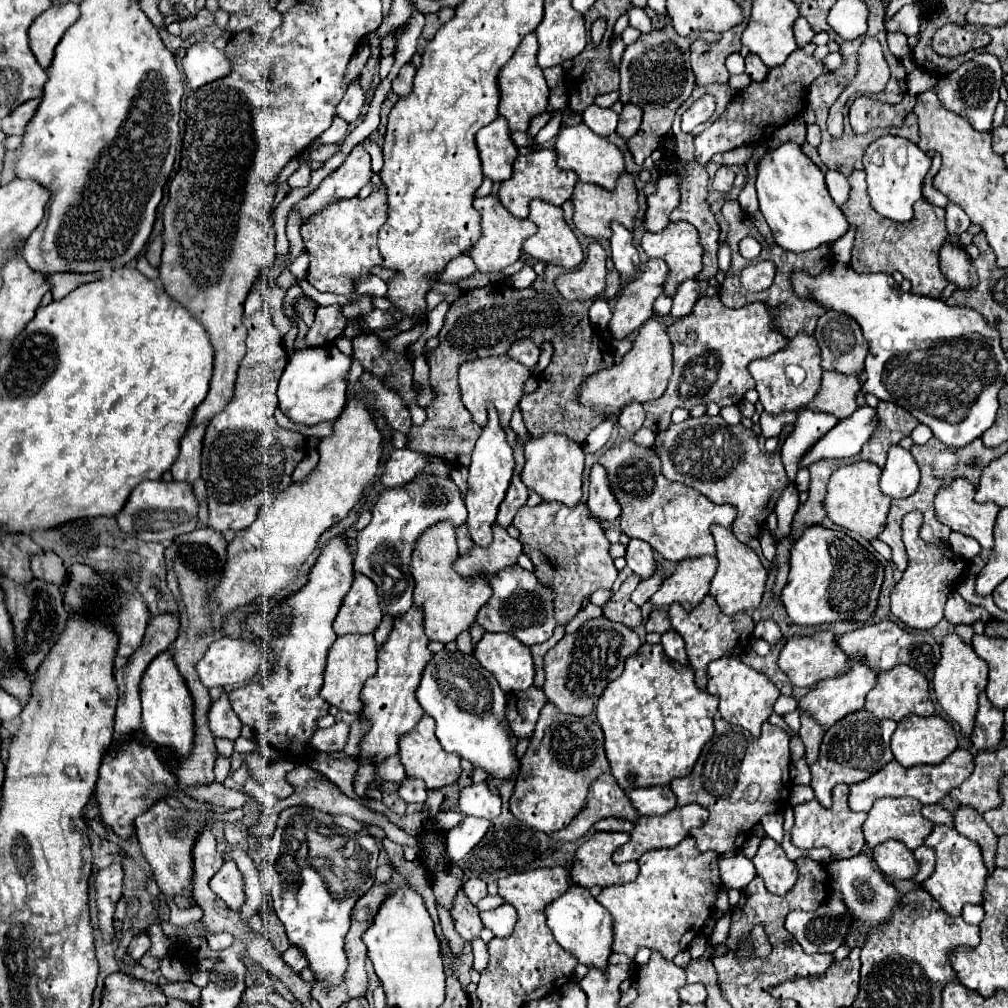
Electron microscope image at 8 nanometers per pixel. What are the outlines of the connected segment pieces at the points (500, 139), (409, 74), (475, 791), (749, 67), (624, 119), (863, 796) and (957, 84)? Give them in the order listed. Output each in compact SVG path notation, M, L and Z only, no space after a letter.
M498 116L476 134L476 146L482 160L484 176L494 182L504 182L512 176L512 164L518 156L518 148L510 138L506 118Z
M404 64L402 68L400 68L400 74L394 78L394 82L392 82L392 90L398 94L398 96L406 96L406 94L410 94L410 90L412 90L412 80L414 80L414 72L416 72L416 68L412 66L412 64Z
M486 782L460 788L458 806L468 816L480 816L480 818L494 820L494 818L498 818L500 804L502 804L500 796L494 794Z
M748 54L746 56L746 74L754 82L762 82L766 78L766 74L768 74L768 66L764 66L764 62L756 54Z
M624 104L624 110L620 112L620 120L618 120L618 130L616 134L622 136L624 140L632 138L632 134L638 130L642 120L642 110L634 104Z
M958 748L954 750L944 762L934 764L934 766L914 766L914 768L904 768L900 766L896 760L888 762L882 770L878 770L878 774L872 774L870 778L858 782L858 784L850 784L850 794L848 794L848 806L854 812L868 812L874 804L874 800L878 798L886 798L886 796L910 796L916 798L922 804L936 804L940 802L946 794L950 794L950 790L958 784L962 784L974 770L974 756L964 750Z
M986 52L974 56L972 60L958 66L954 72L940 76L934 92L938 94L938 100L942 106L962 118L974 118L974 130L988 132L992 126L992 116L998 104L998 88L1002 86L1002 68L996 56L990 56Z

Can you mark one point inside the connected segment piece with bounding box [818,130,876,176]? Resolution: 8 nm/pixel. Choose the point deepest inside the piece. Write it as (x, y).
(844, 151)

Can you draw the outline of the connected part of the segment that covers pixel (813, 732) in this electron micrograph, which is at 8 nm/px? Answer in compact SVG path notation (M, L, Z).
M802 712L800 720L802 720L800 738L802 738L804 746L806 746L806 760L810 764L810 762L816 762L816 758L818 758L818 748L820 748L822 736L824 736L824 728L810 714Z

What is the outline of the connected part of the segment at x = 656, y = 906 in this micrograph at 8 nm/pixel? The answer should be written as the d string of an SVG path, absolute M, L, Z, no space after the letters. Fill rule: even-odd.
M686 836L674 848L658 848L640 856L640 872L636 880L606 886L596 900L610 912L614 920L614 952L622 952L630 958L646 946L658 950L666 960L672 960L678 952L686 950L692 938L700 932L700 926L710 918L710 906L718 892L724 888L718 874L718 854L700 852L696 840Z

